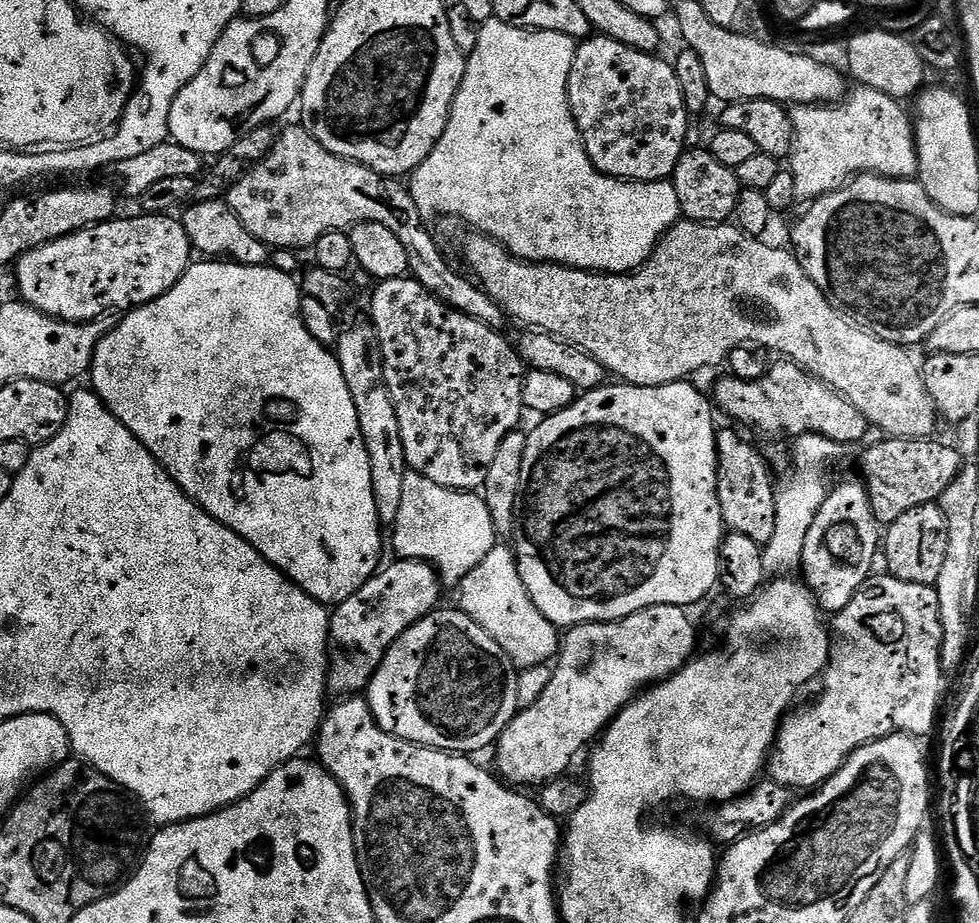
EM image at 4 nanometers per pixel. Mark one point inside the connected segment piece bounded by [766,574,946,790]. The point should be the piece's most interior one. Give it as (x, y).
(884, 677)

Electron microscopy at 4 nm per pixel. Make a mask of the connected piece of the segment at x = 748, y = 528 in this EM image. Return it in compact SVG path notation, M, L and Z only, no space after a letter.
M717 431L716 493L728 532L746 534L746 538L754 538L761 546L768 544L777 523L776 487L763 454L754 445L747 444L736 432Z

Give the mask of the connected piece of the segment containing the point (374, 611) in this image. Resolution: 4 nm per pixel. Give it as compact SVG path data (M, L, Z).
M393 559L393 564L381 567L375 576L366 583L346 602L335 605L328 621L328 687L329 693L337 692L337 697L352 698L363 693L372 681L372 676L378 670L378 666L384 660L388 648L410 626L414 626L422 617L437 611L442 585L435 568L430 564L424 564L420 560Z

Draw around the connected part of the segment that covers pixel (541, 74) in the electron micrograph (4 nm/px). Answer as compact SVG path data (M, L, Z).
M495 18L487 20L485 24L479 25L476 34L476 45L472 52L467 53L466 63L464 65L464 77L462 78L462 86L458 90L458 94L454 98L452 103L452 109L448 115L448 121L446 122L446 130L442 134L442 138L438 138L438 142L434 146L434 150L422 161L418 167L410 173L410 191L414 202L418 206L418 210L421 214L429 214L428 212L437 212L440 216L461 216L466 223L472 224L471 226L475 231L483 232L485 236L490 236L492 239L503 244L517 260L531 260L534 264L563 264L566 268L580 268L584 272L598 272L601 274L611 274L614 276L623 276L629 272L634 272L636 269L642 267L652 256L652 251L656 249L656 245L659 244L661 236L664 236L672 229L676 223L681 219L680 207L678 206L678 190L674 190L671 179L667 180L650 180L647 182L637 182L634 180L617 180L615 176L606 176L604 173L599 172L598 169L590 162L590 158L586 154L584 149L584 143L580 137L580 131L578 126L574 122L572 117L572 111L568 105L568 79L570 78L570 66L574 62L574 54L576 53L578 44L577 41L571 40L566 34L558 34L557 32L537 32L531 28L519 28L513 24L507 24L501 20Z

